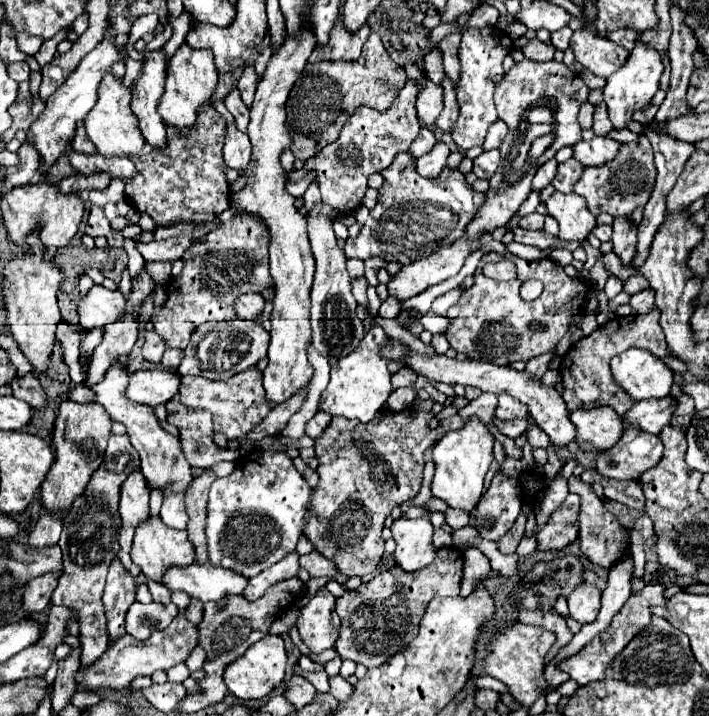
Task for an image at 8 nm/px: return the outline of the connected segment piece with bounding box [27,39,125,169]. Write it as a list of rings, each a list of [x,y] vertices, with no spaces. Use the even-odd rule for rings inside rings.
[[[103,39],[91,53],[83,57],[77,71],[73,71],[65,79],[65,83],[47,99],[47,109],[37,117],[37,121],[27,131],[27,141],[33,143],[33,147],[37,149],[39,163],[43,163],[45,169],[51,167],[63,155],[61,151],[65,151],[67,143],[73,139],[75,123],[83,121],[85,115],[97,103],[97,89],[99,89],[99,81],[103,79],[103,73],[109,67],[113,67],[117,61],[125,61],[125,55],[119,55],[117,47],[109,39]]]

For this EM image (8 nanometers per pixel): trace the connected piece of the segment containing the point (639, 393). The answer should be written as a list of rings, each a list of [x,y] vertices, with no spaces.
[[[627,349],[611,359],[613,381],[635,401],[669,395],[673,371],[643,349]]]

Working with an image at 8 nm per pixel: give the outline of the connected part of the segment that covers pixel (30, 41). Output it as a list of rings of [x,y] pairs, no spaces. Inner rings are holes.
[[[21,35],[17,41],[17,47],[25,53],[25,55],[35,55],[41,47],[41,39],[39,37],[31,37],[31,35]]]

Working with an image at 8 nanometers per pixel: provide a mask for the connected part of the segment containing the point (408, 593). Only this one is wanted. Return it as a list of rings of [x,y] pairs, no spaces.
[[[443,547],[437,551],[433,563],[429,567],[423,567],[421,571],[405,573],[399,567],[391,567],[379,573],[375,579],[361,583],[357,589],[343,593],[341,597],[337,597],[335,603],[335,611],[341,619],[335,651],[341,655],[341,659],[351,659],[365,665],[367,669],[383,665],[385,659],[393,657],[415,639],[419,631],[419,621],[425,615],[425,609],[433,597],[459,595],[461,573],[461,553],[455,547]]]

